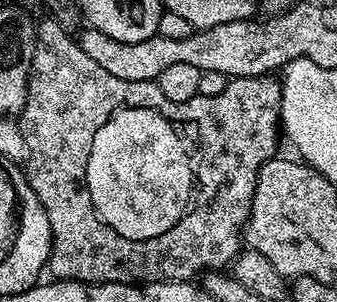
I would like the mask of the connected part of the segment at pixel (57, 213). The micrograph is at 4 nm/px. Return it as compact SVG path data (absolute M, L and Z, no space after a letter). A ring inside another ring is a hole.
M47 16L44 17L44 22L41 21L35 27L35 51L33 52L33 60L31 61L31 71L29 72L29 80L27 81L27 99L25 100L25 108L23 109L23 113L18 115L17 121L19 123L19 131L23 133L23 139L25 140L25 148L27 149L27 156L25 159L25 173L27 175L27 179L29 180L29 184L33 188L33 192L37 196L37 200L41 204L41 208L45 208L45 216L49 220L49 228L51 229L51 260L49 263L49 274L51 270L50 277L55 280L62 280L65 282L92 282L94 286L100 286L101 284L117 284L118 282L125 282L128 284L146 284L148 282L191 282L192 280L198 279L200 276L208 273L208 272L223 272L230 267L231 263L235 261L235 257L238 256L241 247L245 242L245 231L247 228L247 221L249 220L249 216L251 215L251 205L253 204L253 192L257 188L257 176L261 172L261 168L263 165L269 161L270 158L276 157L277 151L275 150L279 146L279 138L281 142L281 119L279 117L279 113L281 112L281 96L283 95L283 84L282 81L278 77L275 76L264 76L261 78L232 78L228 81L227 86L223 91L218 92L217 95L205 96L198 94L196 98L193 100L185 100L184 102L174 102L173 100L169 100L169 96L165 96L165 92L161 92L161 88L159 87L158 81L153 82L134 82L133 80L117 80L117 76L112 76L110 72L105 72L105 68L101 68L101 64L97 64L93 59L89 56L85 56L85 52L81 52L81 48L79 47L78 41L72 35L69 35L65 32L65 28L61 28L61 24L57 24L55 19ZM121 104L129 104L129 106L157 106L157 108L161 108L167 116L171 114L171 116L177 116L177 118L183 118L183 156L185 156L185 160L187 160L187 168L189 168L189 192L187 192L187 208L185 208L185 216L183 216L183 222L181 222L181 226L179 228L173 228L173 230L169 230L165 236L161 236L161 238L157 238L157 240L153 240L153 242L137 242L137 244L131 244L131 242L123 242L123 240L119 240L119 238L115 238L115 234L111 232L111 230L107 230L107 228L103 228L97 220L95 220L95 216L93 216L93 212L91 212L91 204L89 204L89 196L87 196L87 192L85 192L85 188L83 188L83 170L75 170L75 168L81 168L83 166L83 162L85 162L85 156L87 156L87 148L89 146L93 146L95 144L95 140L97 140L97 136L101 134L101 126L103 126L103 122L109 118L107 114L113 110L113 106L121 106Z

